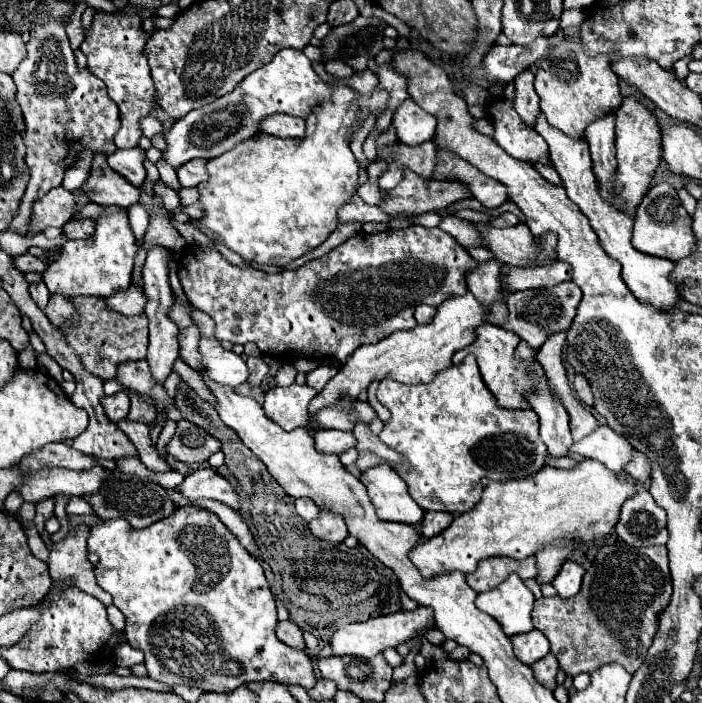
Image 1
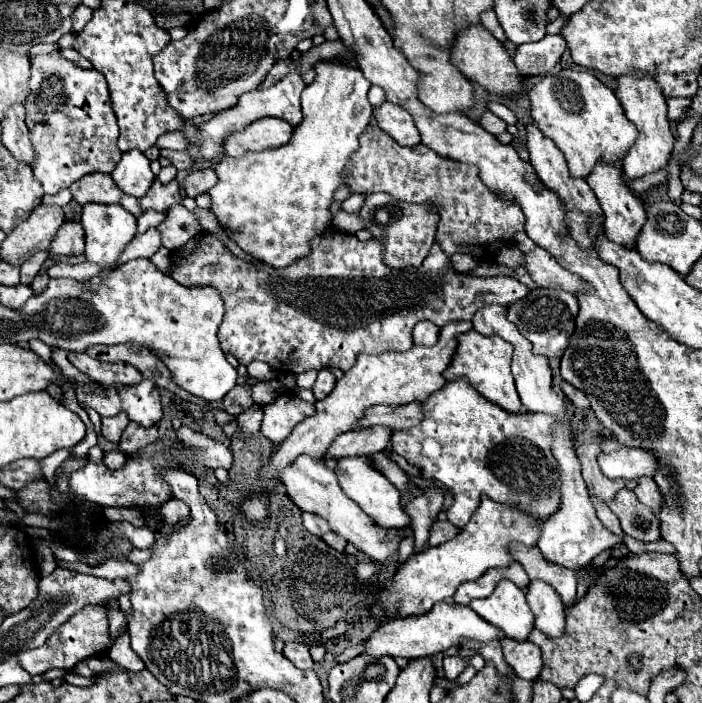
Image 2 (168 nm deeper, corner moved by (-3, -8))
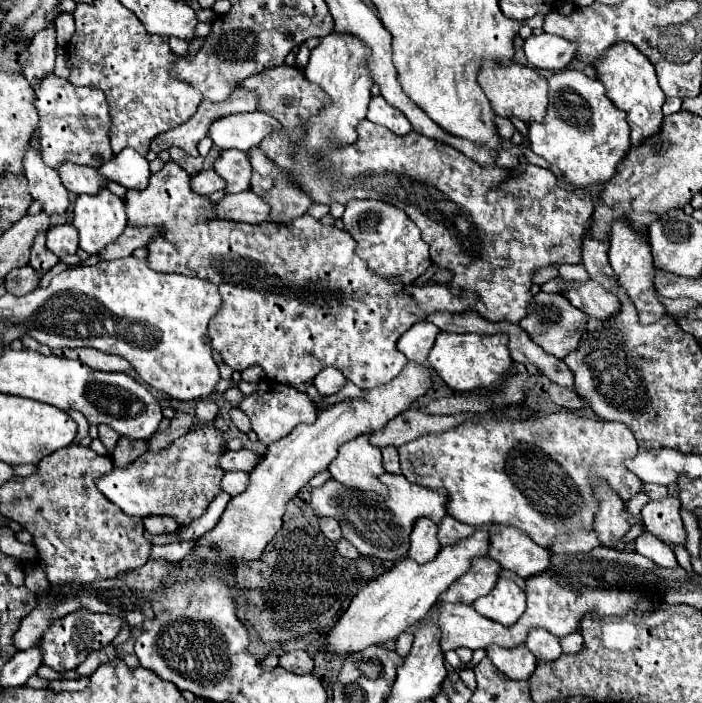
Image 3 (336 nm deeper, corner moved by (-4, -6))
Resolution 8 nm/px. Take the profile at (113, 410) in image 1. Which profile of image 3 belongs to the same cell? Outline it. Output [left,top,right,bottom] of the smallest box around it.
[99,424,119,454]

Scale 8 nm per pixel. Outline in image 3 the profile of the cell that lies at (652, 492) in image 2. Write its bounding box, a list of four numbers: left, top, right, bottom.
[641,498,685,546]

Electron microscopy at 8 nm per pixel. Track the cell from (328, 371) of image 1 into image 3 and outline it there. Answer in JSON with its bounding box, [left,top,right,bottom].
[315,368,347,396]

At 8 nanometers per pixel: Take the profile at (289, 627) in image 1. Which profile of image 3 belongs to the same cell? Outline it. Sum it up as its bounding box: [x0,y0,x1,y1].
[279,650,313,674]

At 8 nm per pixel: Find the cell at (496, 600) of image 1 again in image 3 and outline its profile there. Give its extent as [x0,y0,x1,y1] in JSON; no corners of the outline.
[473,578,525,626]

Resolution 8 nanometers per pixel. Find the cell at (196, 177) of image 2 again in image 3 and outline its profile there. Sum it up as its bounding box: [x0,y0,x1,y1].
[191,170,225,196]

